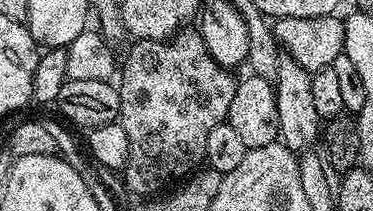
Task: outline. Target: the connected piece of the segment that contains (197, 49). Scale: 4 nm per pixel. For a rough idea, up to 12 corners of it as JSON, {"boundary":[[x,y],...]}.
{"boundary":[[201,33],[135,40],[120,65],[124,185],[205,162],[238,81]]}

